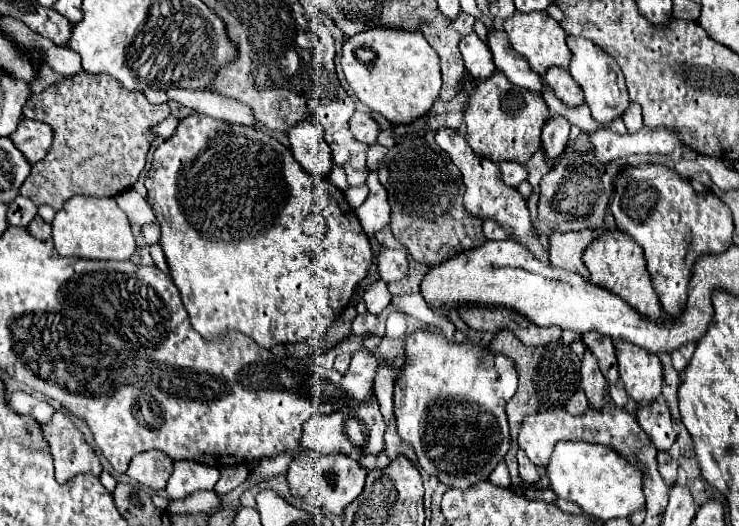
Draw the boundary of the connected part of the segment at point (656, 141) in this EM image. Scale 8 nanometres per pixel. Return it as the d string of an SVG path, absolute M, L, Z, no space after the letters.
M643 127L635 135L631 133L617 135L611 129L597 129L589 133L589 139L599 163L613 163L615 159L621 157L645 155L645 153L669 155L679 145L679 139L673 131L649 129L649 127Z

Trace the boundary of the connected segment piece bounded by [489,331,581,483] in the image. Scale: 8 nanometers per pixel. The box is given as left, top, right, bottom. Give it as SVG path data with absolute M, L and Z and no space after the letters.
M499 331L491 345L489 351L497 353L497 355L507 355L517 369L519 375L519 389L513 395L513 399L507 405L507 417L509 417L509 427L511 427L511 449L505 455L505 463L509 467L509 473L513 477L515 483L521 483L519 479L519 471L517 471L517 463L515 463L515 453L519 449L517 445L517 435L519 435L519 427L523 425L523 419L527 415L535 415L539 413L543 407L547 405L565 405L567 399L579 389L579 379L581 379L581 359L567 347L567 345L547 345L547 347L525 347L517 341L517 337L511 331Z

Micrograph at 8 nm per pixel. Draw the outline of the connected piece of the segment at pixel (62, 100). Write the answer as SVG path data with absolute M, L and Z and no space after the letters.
M85 71L29 97L23 115L55 125L55 139L47 157L31 167L21 195L35 205L51 205L61 211L63 203L75 195L115 197L131 189L145 167L149 143L155 139L149 129L169 113L167 103L151 105L141 91L125 91L109 75L89 75Z

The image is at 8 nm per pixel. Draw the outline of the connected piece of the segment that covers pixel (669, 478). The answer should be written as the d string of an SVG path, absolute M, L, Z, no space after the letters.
M659 451L657 453L657 463L659 463L659 473L663 477L663 481L673 487L677 483L677 461L673 461L669 457L669 453L665 451Z

